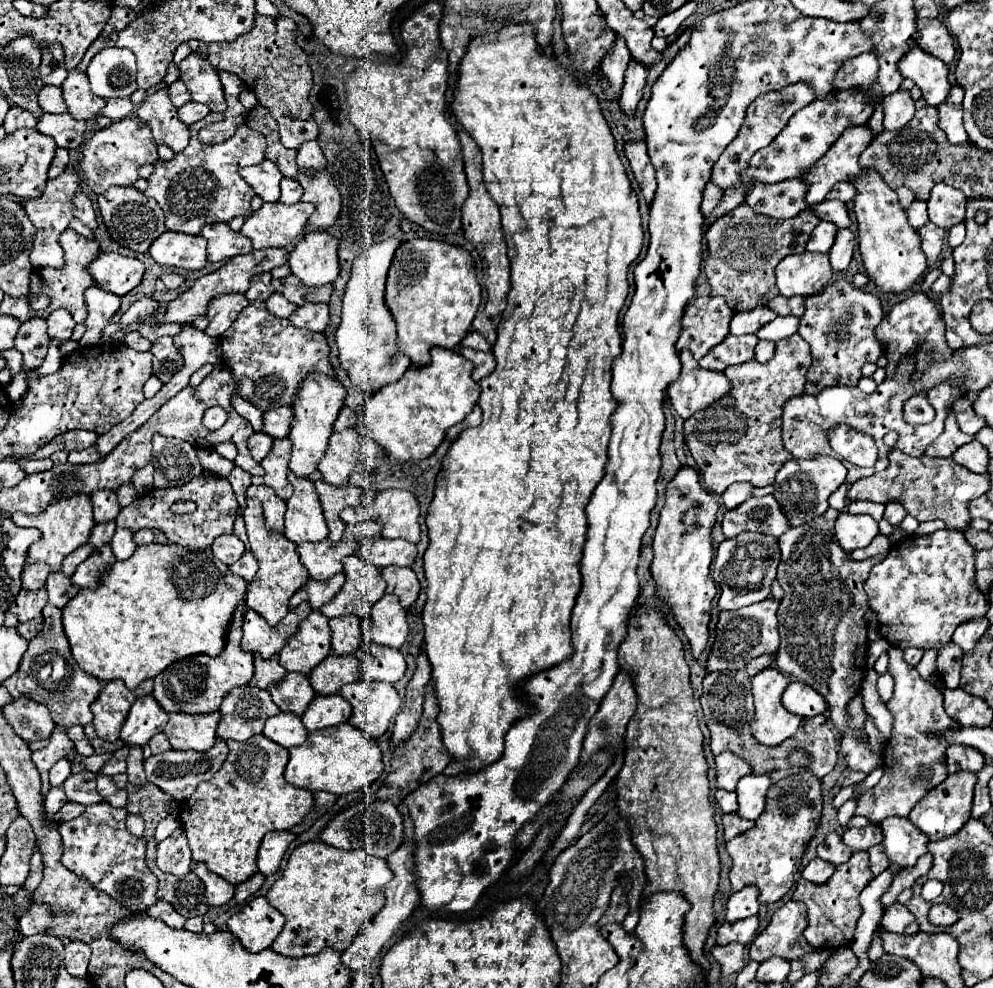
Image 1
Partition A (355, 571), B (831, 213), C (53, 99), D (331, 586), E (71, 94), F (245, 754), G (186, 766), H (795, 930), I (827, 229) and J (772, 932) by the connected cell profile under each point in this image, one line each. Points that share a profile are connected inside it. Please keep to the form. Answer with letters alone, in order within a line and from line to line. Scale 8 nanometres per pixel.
A
B
C
D
E
F
G
H J
I

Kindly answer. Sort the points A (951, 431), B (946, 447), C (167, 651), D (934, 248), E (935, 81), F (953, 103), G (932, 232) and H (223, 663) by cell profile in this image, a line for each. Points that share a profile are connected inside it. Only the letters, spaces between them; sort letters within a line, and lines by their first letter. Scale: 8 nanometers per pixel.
A B
C
D G
E
F
H

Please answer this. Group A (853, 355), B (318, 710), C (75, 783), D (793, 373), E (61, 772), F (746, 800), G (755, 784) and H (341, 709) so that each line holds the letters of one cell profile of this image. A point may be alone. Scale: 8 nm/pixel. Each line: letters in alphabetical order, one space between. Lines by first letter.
A
B H
C
D
E
F G

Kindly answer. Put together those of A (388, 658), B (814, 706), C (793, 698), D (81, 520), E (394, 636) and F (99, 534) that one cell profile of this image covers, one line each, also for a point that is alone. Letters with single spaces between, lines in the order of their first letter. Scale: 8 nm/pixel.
A
B C
D
E
F

